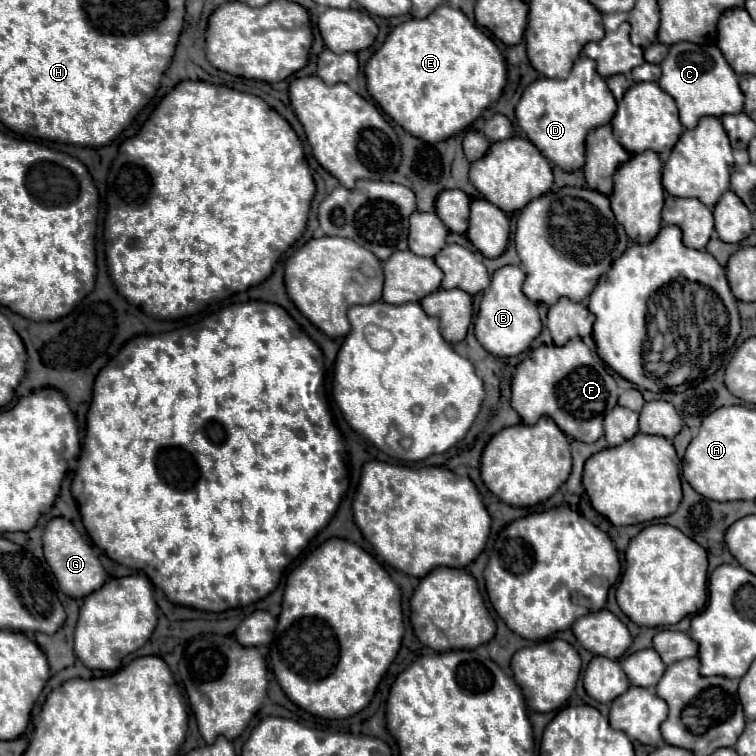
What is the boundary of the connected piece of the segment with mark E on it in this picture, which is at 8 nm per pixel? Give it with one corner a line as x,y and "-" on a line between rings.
448,4
438,6
426,20
408,20
388,34
386,42
366,62
366,88
368,94
380,104
380,108
398,122
408,134
436,144
464,128
468,128
478,116
500,98
506,84
506,64
494,44
474,22
470,22
462,10
450,8

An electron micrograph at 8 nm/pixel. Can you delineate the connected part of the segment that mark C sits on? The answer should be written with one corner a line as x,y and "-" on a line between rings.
690,42
672,44
660,68
662,68
662,78
658,84
678,104
684,128
688,130
694,128
702,116
720,118
724,114
742,112
744,96
738,86
738,76
726,64
722,52
714,44
690,44

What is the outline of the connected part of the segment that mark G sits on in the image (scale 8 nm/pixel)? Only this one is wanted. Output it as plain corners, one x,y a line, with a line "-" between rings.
52,518
44,530
44,556
46,562
50,566
50,570
54,572
60,590
70,596
70,598
84,598
90,592
102,588
102,584
106,582
106,572
98,560
98,554
94,552
94,548
80,536
80,532
72,526
72,522
68,522
66,518

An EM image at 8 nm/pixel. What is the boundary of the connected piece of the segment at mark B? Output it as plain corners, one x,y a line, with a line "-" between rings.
502,266
492,274
492,284
482,296
478,316
474,322
474,334
476,340
482,344
482,348
494,356
502,358
502,356
518,356
526,352
532,340
542,330
536,304
530,302
522,292
524,278
526,274
520,266

